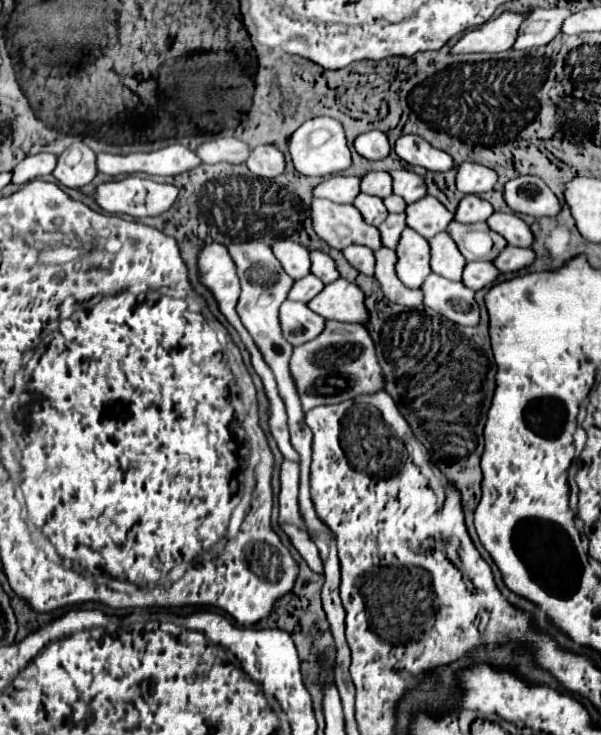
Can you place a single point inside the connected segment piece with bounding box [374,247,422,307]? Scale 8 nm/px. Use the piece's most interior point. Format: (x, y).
(384, 271)

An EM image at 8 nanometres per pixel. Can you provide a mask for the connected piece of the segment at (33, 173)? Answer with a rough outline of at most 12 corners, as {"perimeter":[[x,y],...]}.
{"perimeter":[[38,153],[12,169],[12,183],[24,185],[54,171],[56,155]]}

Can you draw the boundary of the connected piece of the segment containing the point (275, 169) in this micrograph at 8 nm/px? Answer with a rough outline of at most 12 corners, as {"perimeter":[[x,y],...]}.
{"perimeter":[[272,145],[250,151],[246,167],[264,179],[284,171],[284,157]]}

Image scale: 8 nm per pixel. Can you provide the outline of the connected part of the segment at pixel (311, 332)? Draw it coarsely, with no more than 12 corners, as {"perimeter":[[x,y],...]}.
{"perimeter":[[284,301],[282,335],[290,345],[318,337],[324,319],[304,303]]}

